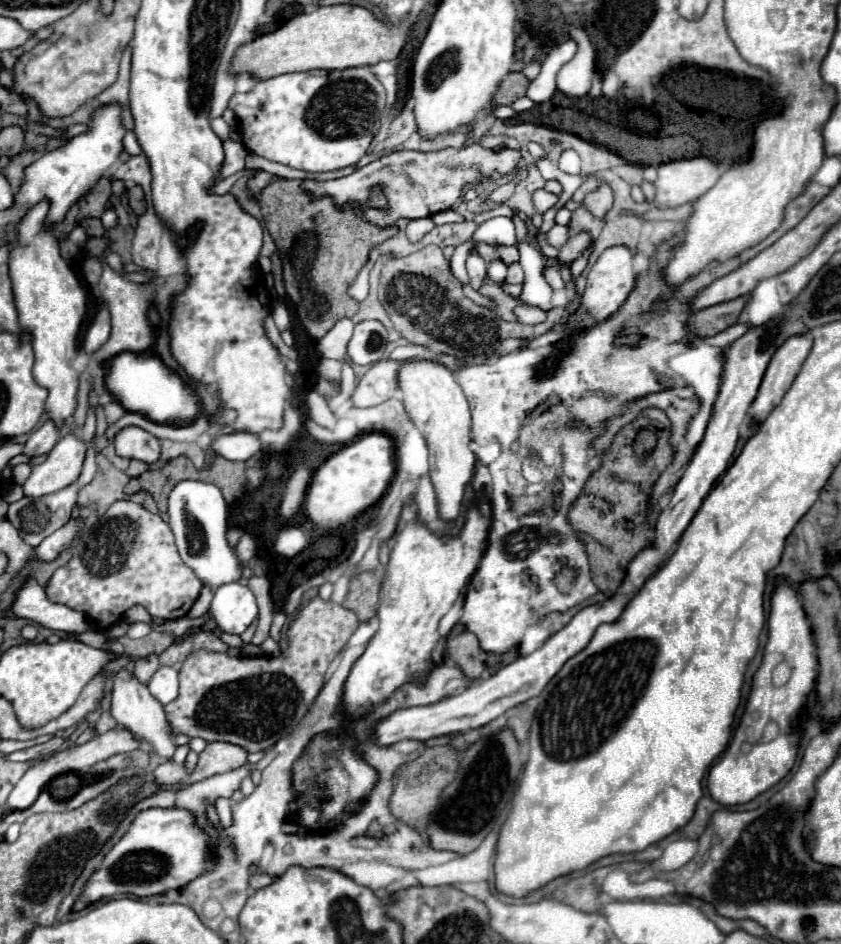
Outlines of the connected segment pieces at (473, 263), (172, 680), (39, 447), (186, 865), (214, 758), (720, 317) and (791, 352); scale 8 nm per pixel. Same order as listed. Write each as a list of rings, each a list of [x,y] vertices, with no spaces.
[[[468,255],[466,269],[468,269],[468,277],[470,277],[468,285],[478,291],[486,279],[486,261],[482,261],[478,255]]]
[[[160,667],[150,679],[148,689],[156,701],[168,705],[178,697],[178,671],[172,667]]]
[[[46,421],[40,429],[36,429],[26,445],[24,445],[24,455],[28,457],[40,457],[44,453],[50,453],[50,449],[56,445],[58,437],[60,437],[61,427],[54,425],[52,421]]]
[[[172,807],[172,809],[146,809],[146,811],[140,811],[136,815],[136,819],[130,823],[128,831],[122,835],[122,839],[104,855],[102,865],[90,875],[90,879],[86,881],[78,899],[84,903],[96,903],[100,899],[122,895],[122,893],[130,893],[136,897],[160,895],[168,889],[184,887],[188,881],[196,879],[202,871],[208,871],[208,869],[212,869],[212,861],[210,861],[206,835],[196,827],[194,817],[188,811],[176,809],[176,807]]]
[[[208,743],[206,749],[200,753],[200,759],[198,759],[198,765],[194,769],[194,773],[190,775],[188,783],[180,783],[180,787],[184,785],[190,785],[190,783],[196,783],[196,781],[202,781],[206,777],[212,777],[212,775],[218,775],[218,773],[226,773],[226,771],[232,771],[232,769],[238,769],[246,763],[248,759],[248,751],[242,749],[240,745],[230,745],[230,743]]]
[[[740,297],[728,303],[718,303],[718,305],[700,309],[686,319],[686,329],[690,329],[694,337],[710,337],[710,335],[722,333],[726,327],[736,323],[744,307],[744,301],[746,297]]]
[[[808,333],[798,337],[788,337],[774,353],[762,385],[758,389],[758,395],[752,403],[752,419],[762,421],[766,415],[782,401],[784,393],[790,389],[794,377],[798,375],[798,369],[802,367],[804,359],[808,357],[812,349],[812,337]]]

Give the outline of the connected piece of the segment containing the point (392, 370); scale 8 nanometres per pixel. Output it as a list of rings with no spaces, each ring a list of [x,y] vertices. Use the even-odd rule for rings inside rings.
[[[382,359],[374,363],[366,375],[360,379],[354,391],[354,405],[356,407],[374,407],[384,403],[390,397],[398,395],[398,369],[406,361],[392,361]]]

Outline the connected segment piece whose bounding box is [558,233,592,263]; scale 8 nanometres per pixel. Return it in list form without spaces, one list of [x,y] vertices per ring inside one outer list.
[[[578,233],[574,239],[570,239],[562,249],[560,249],[560,261],[564,261],[564,263],[572,263],[574,259],[578,259],[580,255],[582,255],[582,251],[584,249],[588,249],[590,247],[590,237],[588,237],[588,233]]]

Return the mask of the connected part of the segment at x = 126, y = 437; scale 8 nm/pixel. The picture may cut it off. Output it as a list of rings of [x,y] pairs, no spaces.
[[[126,427],[124,431],[120,431],[116,435],[114,447],[120,457],[138,459],[148,465],[160,459],[160,439],[138,427]]]

